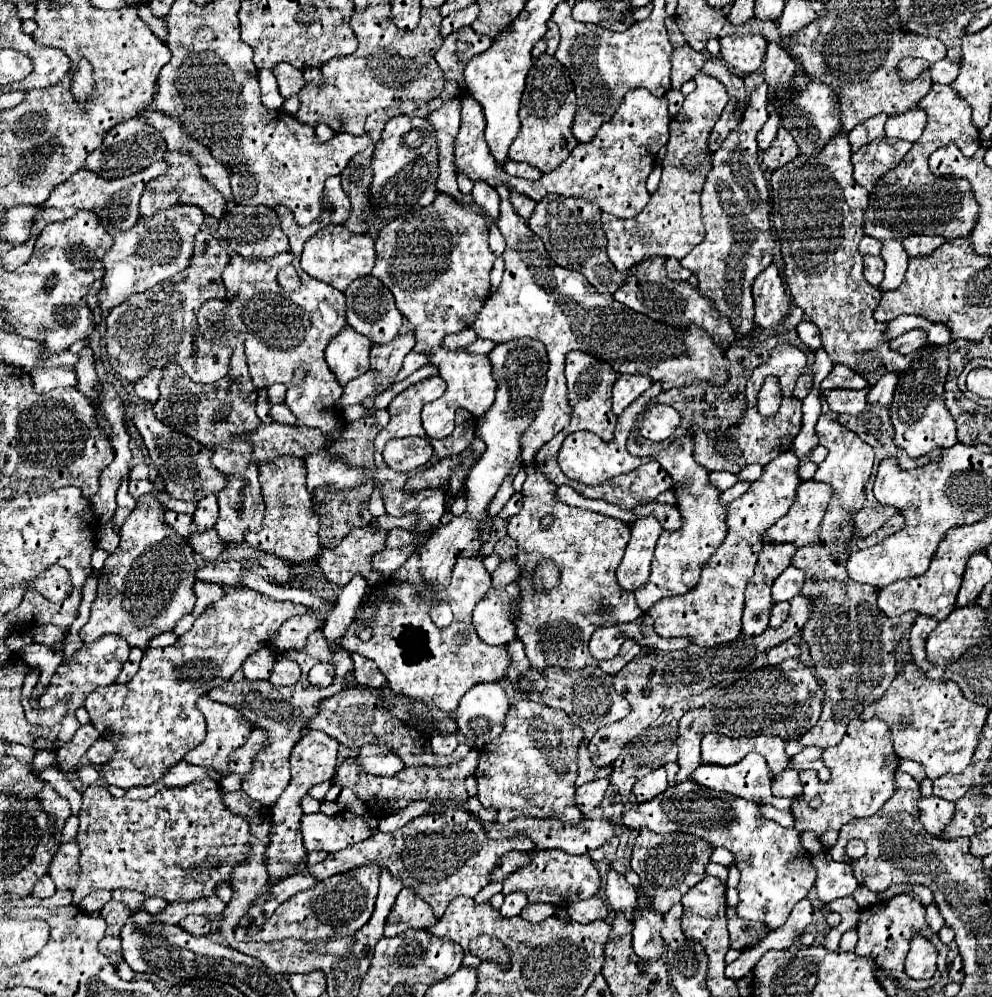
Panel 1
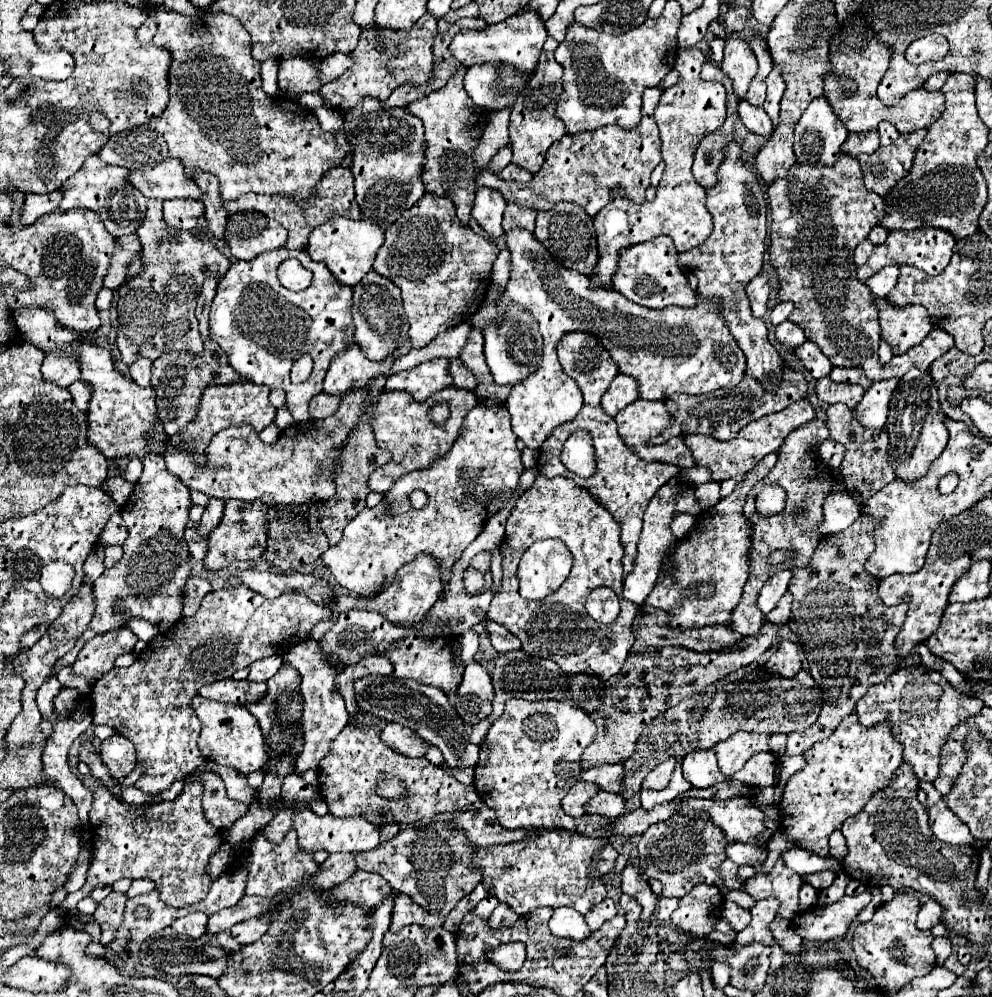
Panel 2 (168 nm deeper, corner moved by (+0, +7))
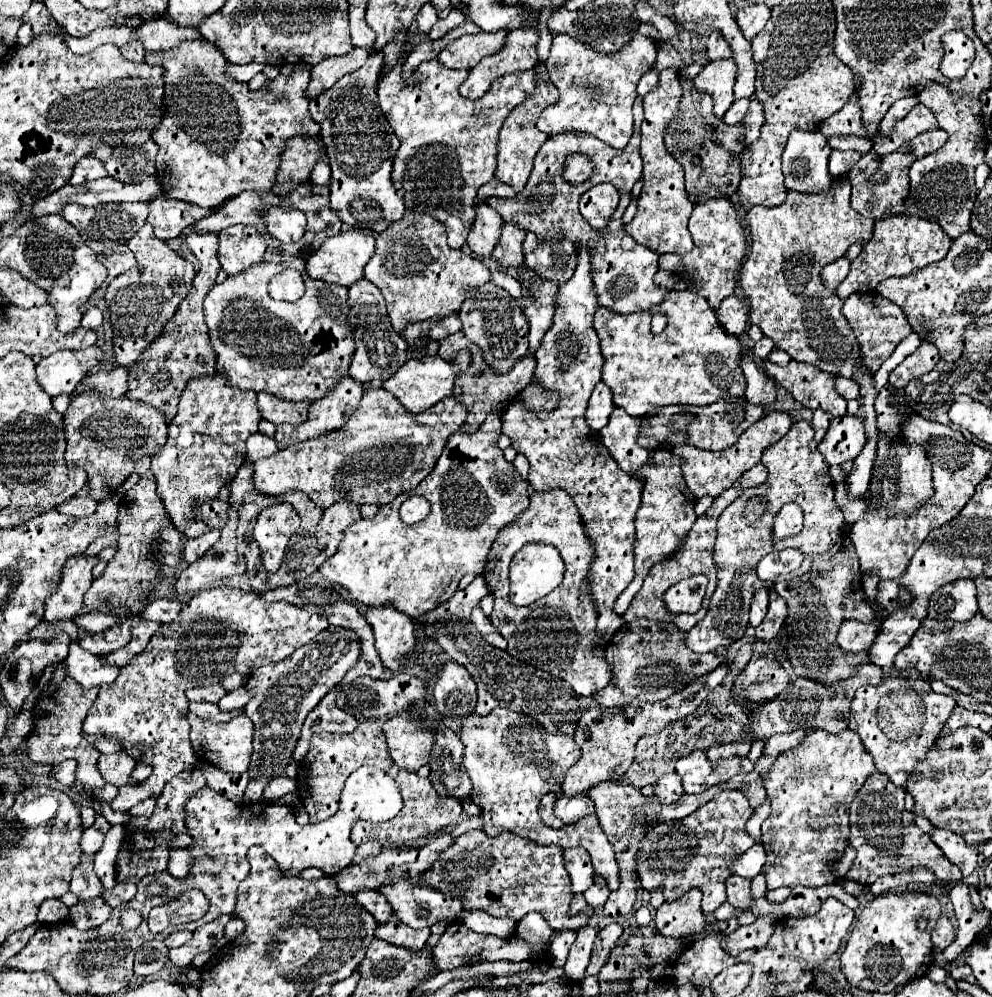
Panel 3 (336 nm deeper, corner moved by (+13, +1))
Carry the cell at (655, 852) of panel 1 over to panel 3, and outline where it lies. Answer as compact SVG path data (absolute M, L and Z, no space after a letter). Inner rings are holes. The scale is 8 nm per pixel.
M725 790L711 802L681 818L679 822L661 822L641 840L637 854L639 882L645 890L663 886L667 902L679 900L687 890L699 888L703 892L705 914L717 910L725 900L725 880L731 876L731 860L745 854L755 840L745 832L745 822L753 814L747 798L739 790Z

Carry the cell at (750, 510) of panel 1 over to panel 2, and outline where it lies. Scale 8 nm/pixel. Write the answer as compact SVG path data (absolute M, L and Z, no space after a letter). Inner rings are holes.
M768 454L756 468L752 468L744 482L740 482L734 492L722 498L716 506L704 510L690 534L678 544L674 552L674 572L664 570L660 574L654 590L648 594L646 602L654 608L668 612L668 624L672 628L704 628L704 626L726 626L732 622L732 608L740 602L742 588L748 580L748 548L752 548L752 528L748 516L744 516L744 502L754 484L758 484L774 466L778 454ZM700 584L712 584L714 592L710 598L696 594Z

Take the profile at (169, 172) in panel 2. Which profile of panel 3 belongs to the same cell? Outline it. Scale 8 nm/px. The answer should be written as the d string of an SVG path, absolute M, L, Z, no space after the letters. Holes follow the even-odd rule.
M149 176L147 180L139 182L139 184L123 184L119 180L113 180L113 178L101 178L101 180L93 180L93 182L85 182L81 186L71 186L71 184L65 184L63 188L59 188L57 192L53 192L51 196L43 198L43 200L37 200L35 206L33 206L33 214L35 216L45 216L45 214L59 214L63 210L65 204L79 204L79 206L99 206L99 204L107 204L107 202L115 202L115 204L121 204L121 202L147 202L155 196L161 196L163 190L161 190L161 184L157 180L157 176Z

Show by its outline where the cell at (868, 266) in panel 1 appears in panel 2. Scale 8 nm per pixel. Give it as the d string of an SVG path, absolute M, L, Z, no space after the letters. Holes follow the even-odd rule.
M916 228L916 230L908 230L908 232L904 232L904 230L890 230L886 242L878 244L874 248L872 256L868 258L868 262L858 268L858 278L862 282L866 282L872 274L880 272L888 264L912 264L912 266L924 270L926 274L936 276L950 262L954 244L956 244L956 240L952 238L952 234L942 230L942 228Z

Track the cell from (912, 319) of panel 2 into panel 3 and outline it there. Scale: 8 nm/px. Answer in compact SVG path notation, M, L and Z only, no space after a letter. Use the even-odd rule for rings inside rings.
M863 292L863 294L849 296L843 304L843 316L853 326L855 338L861 346L861 362L871 372L877 372L877 368L883 364L883 360L887 360L891 356L895 346L913 332L903 310L877 292Z

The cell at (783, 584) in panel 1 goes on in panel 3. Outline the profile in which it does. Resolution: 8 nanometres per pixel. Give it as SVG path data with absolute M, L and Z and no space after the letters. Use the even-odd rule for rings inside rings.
M761 588L759 592L755 592L755 596L753 596L753 602L751 602L751 618L749 618L749 624L755 628L755 626L759 626L761 622L763 622L763 618L765 618L765 614L767 614L767 604L769 604L769 590L765 590L765 588Z

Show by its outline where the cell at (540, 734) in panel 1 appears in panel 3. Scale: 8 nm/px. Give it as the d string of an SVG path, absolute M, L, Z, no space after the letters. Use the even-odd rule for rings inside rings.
M495 708L491 710L487 716L479 716L479 714L471 714L463 726L461 726L461 742L465 746L463 750L463 766L467 768L467 774L473 782L473 792L471 792L471 800L481 808L481 816L483 816L483 830L489 836L499 836L501 832L513 832L519 834L521 838L533 840L539 846L561 846L561 848L571 848L571 846L581 846L589 852L591 860L593 860L593 868L595 874L603 876L607 880L609 890L617 890L619 888L619 868L617 868L617 860L615 860L615 850L607 838L607 834L601 830L599 820L595 818L595 814L581 818L579 822L571 824L571 826L563 826L559 830L547 828L543 826L541 818L539 818L539 803L541 798L550 792L558 792L564 781L567 770L579 760L579 748L573 742L571 736L563 736L563 734L549 734L545 732L531 716L525 714L515 714L511 710L505 708Z

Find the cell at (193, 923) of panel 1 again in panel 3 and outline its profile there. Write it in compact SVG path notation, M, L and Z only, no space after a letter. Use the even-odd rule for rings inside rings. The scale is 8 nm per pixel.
M187 930L173 932L173 934L169 934L169 936L165 938L165 946L167 946L167 948L179 948L179 946L183 946L185 942L189 942L191 936L193 936L193 934L187 932Z

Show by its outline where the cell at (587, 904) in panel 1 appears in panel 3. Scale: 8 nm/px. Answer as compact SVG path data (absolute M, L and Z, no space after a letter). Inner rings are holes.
M583 926L577 932L577 940L571 944L569 958L567 958L565 966L563 966L567 978L575 978L575 980L581 980L583 978L585 968L587 968L587 962L591 958L591 948L593 948L595 936L597 936L597 932L591 926Z

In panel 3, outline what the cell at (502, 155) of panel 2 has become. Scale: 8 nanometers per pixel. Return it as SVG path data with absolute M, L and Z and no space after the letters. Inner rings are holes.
M401 30L383 48L383 66L387 72L377 88L383 116L401 142L393 160L391 178L405 206L441 220L447 228L449 246L461 248L475 222L477 190L495 176L499 128L507 114L533 92L539 76L535 68L505 74L493 82L491 90L481 100L469 102L459 94L459 86L469 74L467 70L449 70L437 60L427 60L417 68L413 84L403 80L407 38L409 32Z

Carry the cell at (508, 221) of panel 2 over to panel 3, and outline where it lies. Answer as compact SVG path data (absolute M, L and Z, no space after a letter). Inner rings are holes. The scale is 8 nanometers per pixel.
M505 224L503 232L501 232L501 242L493 250L491 260L499 262L505 268L509 268L509 266L523 266L523 252L521 252L523 240L525 240L523 230L519 230L513 224Z

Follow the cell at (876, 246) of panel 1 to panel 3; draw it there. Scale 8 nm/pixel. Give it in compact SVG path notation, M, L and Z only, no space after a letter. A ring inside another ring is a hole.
M839 258L839 260L823 266L823 272L821 272L823 284L829 286L829 290L835 290L847 278L849 266L851 266L851 262L847 258Z

